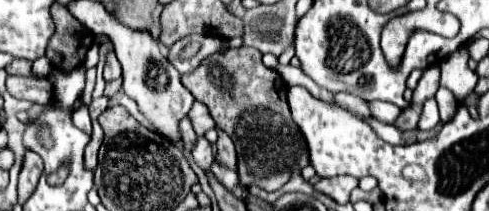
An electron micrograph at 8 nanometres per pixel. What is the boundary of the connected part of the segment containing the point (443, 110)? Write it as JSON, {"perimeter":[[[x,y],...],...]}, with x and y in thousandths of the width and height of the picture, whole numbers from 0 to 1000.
{"perimeter":[[[898,412],[890,445],[890,469],[896,493],[902,573],[912,583],[926,545],[930,545],[937,507],[937,483],[928,450],[908,412]]]}

